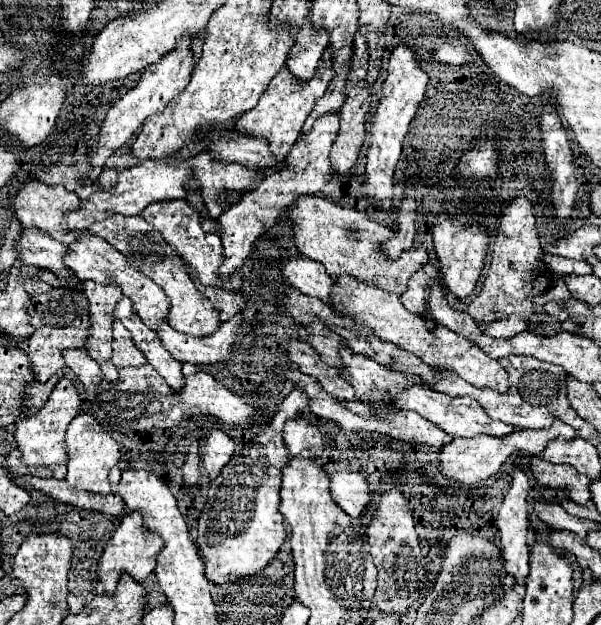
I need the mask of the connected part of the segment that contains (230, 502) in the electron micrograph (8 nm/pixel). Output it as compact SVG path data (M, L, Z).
M293 389L281 403L279 411L271 423L247 441L235 445L235 453L229 465L211 481L207 503L197 519L195 545L201 559L205 561L205 577L213 585L247 581L259 575L277 555L285 541L287 529L283 515L279 513L279 489L281 489L281 469L289 461L289 451L285 449L281 429L291 417L307 407L307 397L301 389Z

